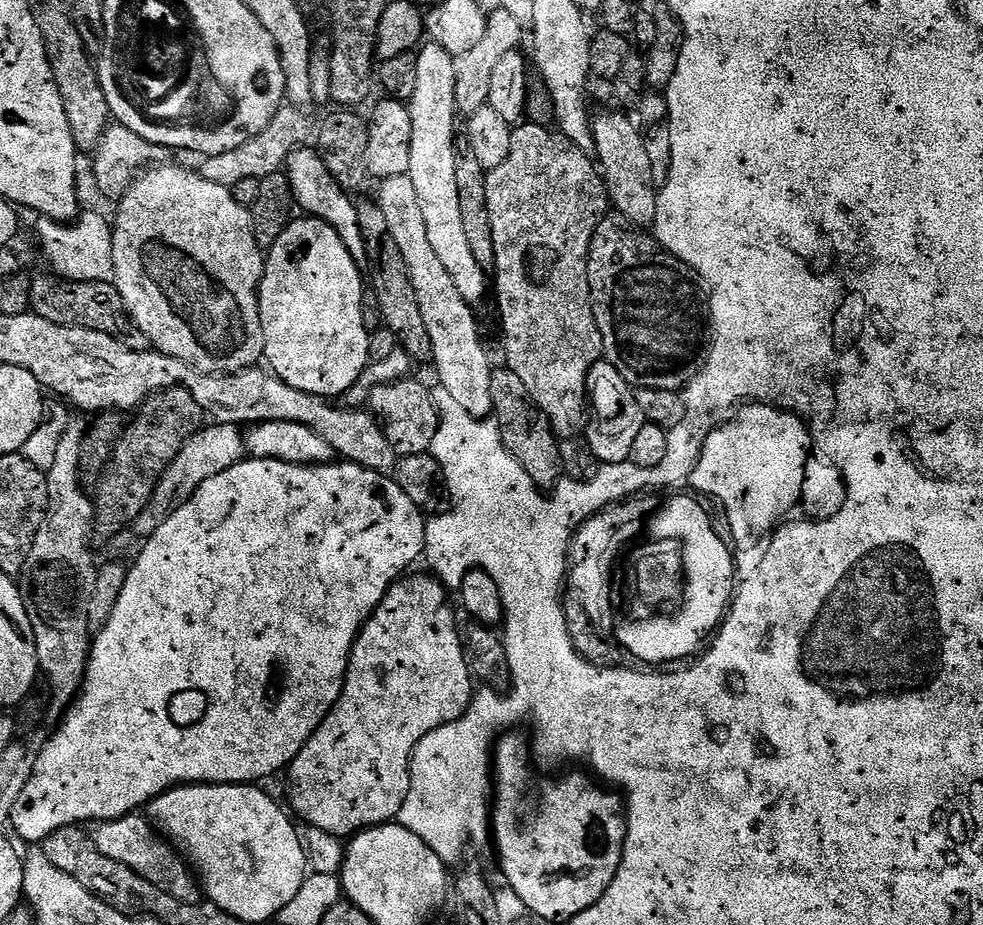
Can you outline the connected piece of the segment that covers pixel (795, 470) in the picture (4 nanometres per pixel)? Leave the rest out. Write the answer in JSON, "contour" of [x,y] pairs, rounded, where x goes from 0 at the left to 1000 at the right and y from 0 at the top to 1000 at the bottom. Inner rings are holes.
{"contour":[[[759,441],[755,443],[749,458],[728,467],[714,480],[710,505],[704,510],[707,531],[714,531],[739,550],[738,560],[743,576],[754,589],[765,588],[772,575],[778,574],[789,562],[790,547],[805,545],[814,528],[815,505],[818,493],[820,465],[806,454],[806,450],[793,450],[793,445],[781,445],[781,441]]]}

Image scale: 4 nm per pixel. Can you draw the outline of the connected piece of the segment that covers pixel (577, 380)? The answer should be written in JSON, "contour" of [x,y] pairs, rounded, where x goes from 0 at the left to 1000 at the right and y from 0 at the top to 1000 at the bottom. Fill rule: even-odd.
{"contour":[[[533,132],[522,137],[519,149],[519,164],[515,166],[509,179],[503,179],[492,192],[492,217],[496,224],[496,250],[498,252],[498,277],[505,280],[505,324],[509,328],[509,350],[513,354],[513,385],[515,397],[527,409],[531,409],[531,417],[535,417],[537,430],[549,442],[549,449],[557,455],[567,472],[591,470],[596,457],[596,429],[598,427],[598,405],[603,394],[611,388],[614,375],[610,358],[606,355],[606,345],[602,342],[602,331],[598,318],[598,267],[602,254],[611,238],[620,228],[621,217],[619,204],[614,201],[614,191],[610,189],[607,178],[603,176],[595,163],[586,160],[570,143],[561,137],[552,138],[549,132]]]}

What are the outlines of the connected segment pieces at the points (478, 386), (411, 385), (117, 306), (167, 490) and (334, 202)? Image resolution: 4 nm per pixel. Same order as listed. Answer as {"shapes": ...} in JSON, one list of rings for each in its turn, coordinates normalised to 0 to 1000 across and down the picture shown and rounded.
{"shapes":[[[[415,189],[393,192],[386,196],[384,203],[387,204],[380,209],[380,215],[397,249],[397,257],[401,257],[409,275],[409,283],[413,283],[415,299],[429,335],[429,348],[433,348],[433,361],[439,375],[437,389],[444,392],[447,418],[452,419],[454,426],[458,426],[458,430],[462,430],[462,435],[479,450],[499,451],[498,409],[503,398],[496,395],[496,385],[488,373],[488,359],[480,344],[481,334],[462,314],[454,290],[446,283],[442,266],[437,266],[437,257],[433,257],[433,242],[429,240],[429,227],[425,227],[421,197]]],[[[419,410],[402,411],[385,417],[374,425],[372,434],[373,444],[387,457],[387,464],[393,469],[393,478],[397,478],[404,494],[435,489],[444,479],[444,466],[448,459],[448,446],[444,444],[436,416]]],[[[33,298],[28,308],[28,328],[36,341],[59,352],[96,357],[100,361],[115,363],[132,378],[152,379],[152,370],[134,349],[134,343],[131,342],[124,318],[120,318],[117,306],[79,305],[49,298]]],[[[217,457],[196,467],[195,472],[181,486],[181,491],[171,506],[164,511],[159,528],[153,534],[153,541],[149,543],[149,547],[138,562],[134,563],[133,574],[138,574],[142,582],[156,579],[161,569],[165,569],[167,561],[184,545],[188,545],[197,534],[197,530],[201,530],[201,525],[210,521],[210,517],[218,517],[218,512],[226,512],[226,508],[234,508],[234,504],[243,502],[249,493],[248,467],[239,458]]],[[[306,158],[293,168],[291,189],[302,222],[310,225],[314,235],[330,238],[348,257],[348,262],[363,283],[371,280],[370,263],[364,244],[364,231],[359,213],[349,208],[347,200],[332,184],[325,164],[317,158]]]]}

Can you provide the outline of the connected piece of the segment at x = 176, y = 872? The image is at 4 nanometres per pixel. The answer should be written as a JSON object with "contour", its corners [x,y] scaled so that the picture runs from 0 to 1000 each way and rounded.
{"contour":[[[135,880],[119,886],[107,886],[99,890],[97,895],[98,899],[93,901],[94,909],[100,915],[100,919],[104,919],[104,923],[108,923],[108,928],[116,928],[116,932],[132,936],[136,945],[149,949],[149,954],[173,966],[173,971],[181,971],[181,975],[204,976],[205,960],[200,948],[193,942],[184,922],[174,911],[164,907],[159,896],[145,881]]]}

